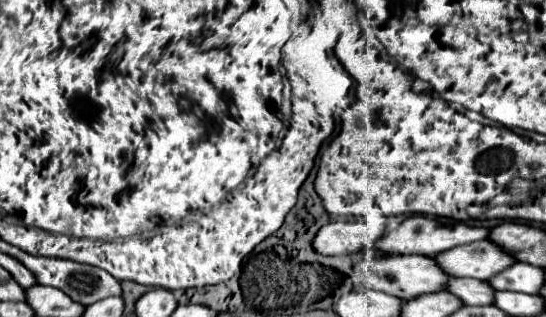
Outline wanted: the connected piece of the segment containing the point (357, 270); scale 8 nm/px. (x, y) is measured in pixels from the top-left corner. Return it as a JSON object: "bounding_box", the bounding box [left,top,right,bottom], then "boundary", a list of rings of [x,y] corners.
{"bounding_box":[350,255,450,299],"boundary":[[[386,255],[386,257],[374,257],[374,259],[362,259],[352,267],[350,281],[356,291],[376,289],[388,295],[394,295],[398,299],[414,299],[424,293],[442,291],[450,277],[438,269],[436,261],[424,255]]]}

